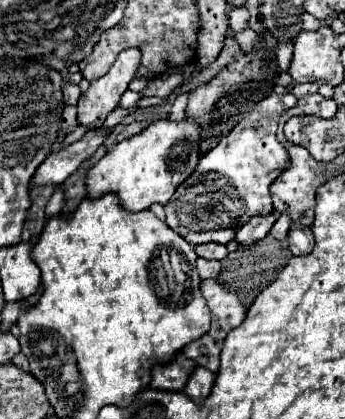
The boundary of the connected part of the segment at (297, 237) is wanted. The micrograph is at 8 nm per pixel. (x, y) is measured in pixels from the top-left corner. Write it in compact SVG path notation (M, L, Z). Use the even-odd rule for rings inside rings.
M292 225L288 231L288 249L292 255L306 255L314 247L314 235L310 227L304 225Z

